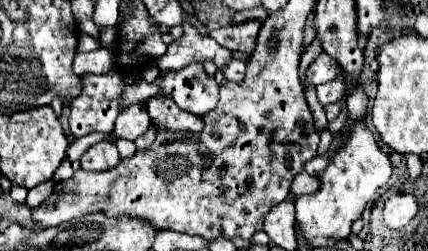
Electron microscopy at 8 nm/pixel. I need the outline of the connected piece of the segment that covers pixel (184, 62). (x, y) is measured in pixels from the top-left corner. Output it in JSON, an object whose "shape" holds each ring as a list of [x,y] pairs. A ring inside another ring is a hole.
{"shape":[[[184,22],[182,26],[184,36],[168,45],[166,54],[156,59],[158,62],[156,66],[164,72],[164,70],[182,70],[192,62],[212,60],[216,68],[222,72],[224,66],[230,62],[232,52],[218,46],[218,42],[214,42],[212,38],[200,36],[188,22]]]}

